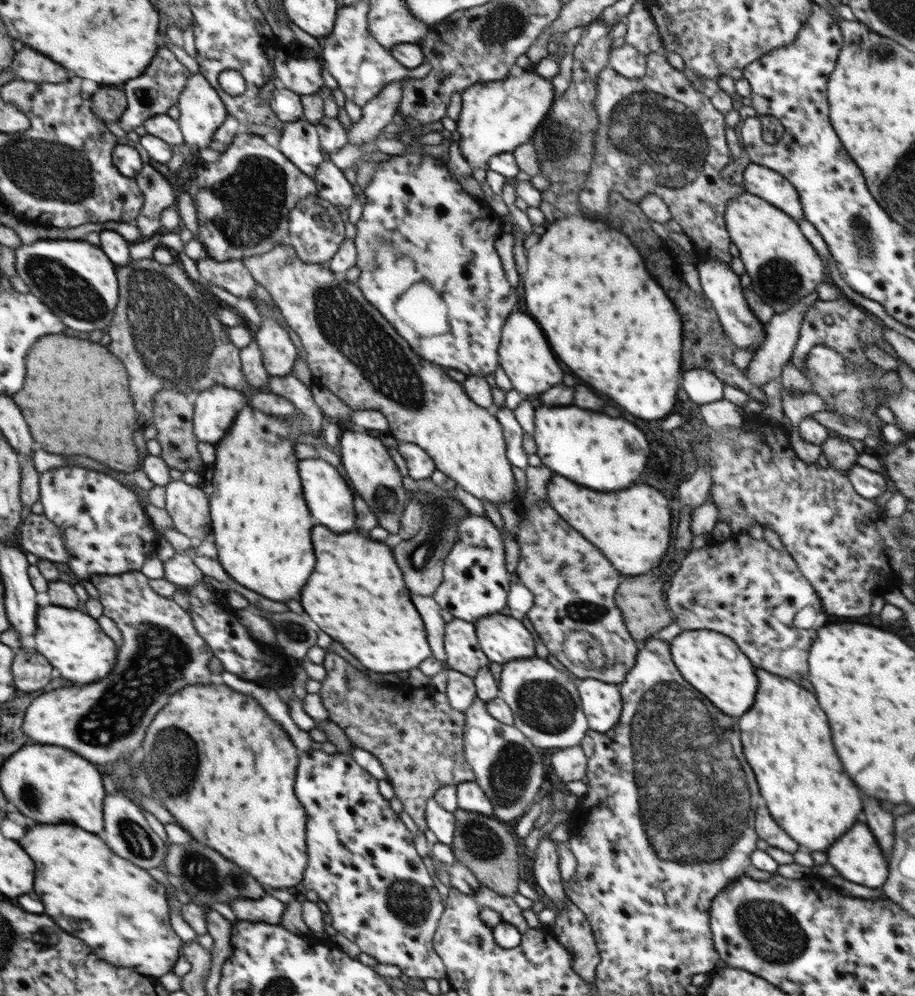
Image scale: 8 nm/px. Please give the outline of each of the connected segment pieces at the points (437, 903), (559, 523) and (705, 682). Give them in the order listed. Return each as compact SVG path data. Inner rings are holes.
M310 750L308 752L300 752L299 765L297 768L295 778L295 793L298 800L307 815L306 822L306 844L308 864L303 872L303 880L300 884L300 889L304 892L306 890L314 890L319 899L326 903L328 906L329 920L331 925L337 930L338 933L343 934L360 948L360 953L370 955L378 961L378 963L397 966L399 970L406 974L409 978L447 978L446 967L442 960L438 957L433 947L433 936L435 935L440 917L444 912L444 904L438 889L434 885L434 878L426 869L422 857L418 855L414 847L414 835L406 828L396 812L392 810L389 800L384 799L378 791L380 781L370 775L362 766L358 765L354 758L346 753L337 753L334 755L326 754L326 752L318 750Z
M549 500L534 503L526 517L518 523L515 533L520 547L520 560L514 580L522 583L534 595L534 604L527 616L548 648L550 654L574 673L578 680L595 679L607 684L624 682L628 671L635 665L638 646L625 625L621 610L616 606L614 594L620 584L620 572L590 544L580 532L568 526ZM586 630L599 639L604 649L606 663L600 669L582 669L574 665L563 653L566 637L574 632Z
M710 629L682 631L672 639L669 646L672 660L684 680L706 694L720 712L728 716L742 716L748 712L748 708L754 704L758 678L750 660L738 650L739 646L729 636Z

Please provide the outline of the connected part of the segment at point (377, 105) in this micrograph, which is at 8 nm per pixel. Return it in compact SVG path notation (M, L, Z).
M403 80L387 84L372 100L361 109L361 117L351 125L347 134L349 144L363 146L375 140L382 128L394 120L402 100Z

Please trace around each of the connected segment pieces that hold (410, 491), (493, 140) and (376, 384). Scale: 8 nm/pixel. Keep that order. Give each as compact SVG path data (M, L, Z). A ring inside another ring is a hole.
M409 475L404 476L402 487L406 491L406 503L411 500L421 503L422 524L416 536L401 541L394 548L394 558L404 572L404 580L410 592L420 596L432 596L443 579L445 556L448 556L453 544L456 544L459 520L470 512L452 497L451 491L439 487L431 479L412 480Z
M525 70L520 76L508 75L500 80L480 81L470 85L461 93L463 100L460 119L456 121L461 134L459 148L471 167L488 170L487 162L492 155L513 152L516 147L528 142L534 136L540 123L546 118L555 101L555 91L551 79L542 78L536 71Z
M278 245L263 255L242 258L241 262L257 284L269 292L288 326L299 336L312 376L320 379L321 388L332 391L352 409L380 411L387 418L389 434L397 441L420 445L438 470L476 498L488 499L497 508L501 502L512 500L517 494L517 486L499 420L478 406L466 394L463 384L450 378L439 364L428 362L412 352L408 342L394 332L392 324L369 303L356 283L337 276L320 264L306 264L292 245Z

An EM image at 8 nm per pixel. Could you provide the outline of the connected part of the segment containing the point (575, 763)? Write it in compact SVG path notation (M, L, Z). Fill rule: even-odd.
M580 745L558 750L551 756L551 766L562 782L576 782L587 776L587 758Z

